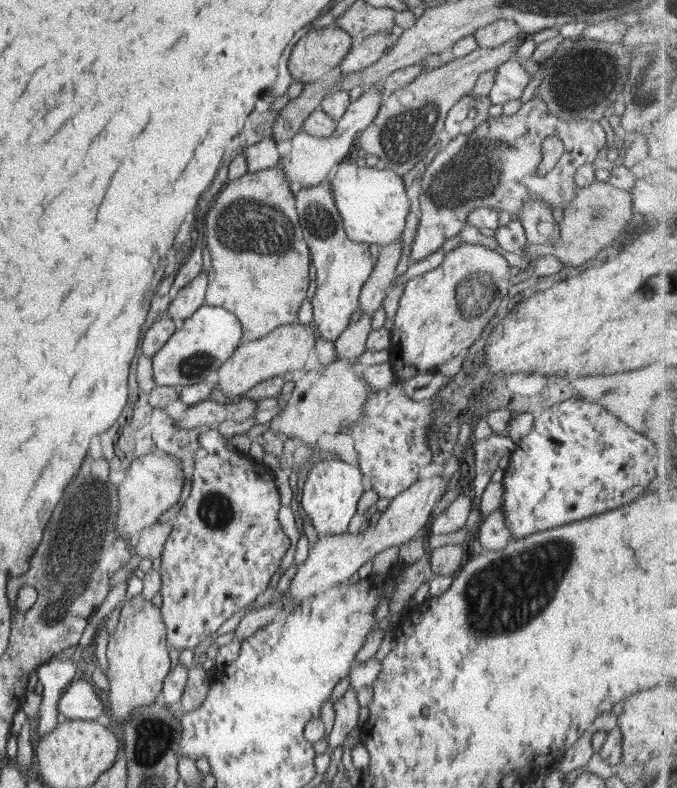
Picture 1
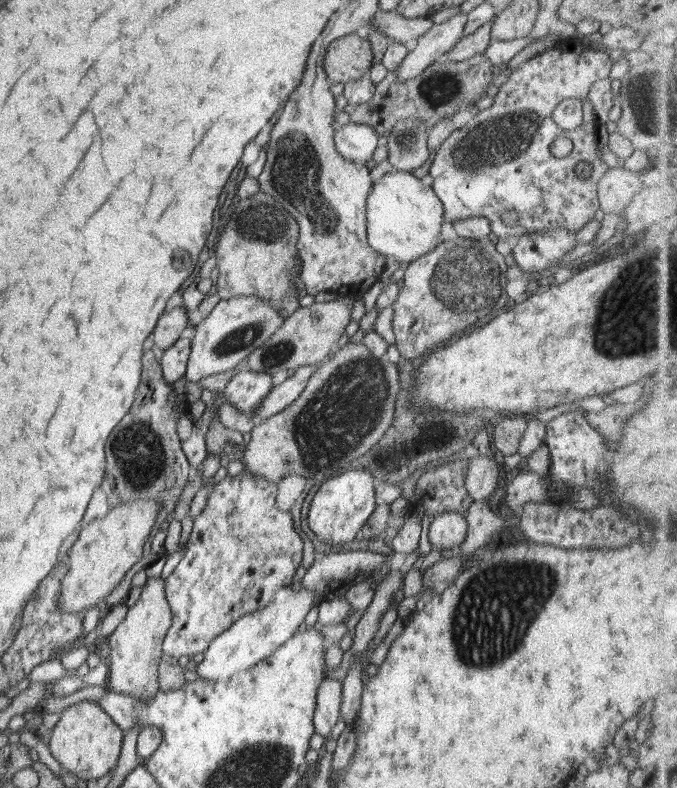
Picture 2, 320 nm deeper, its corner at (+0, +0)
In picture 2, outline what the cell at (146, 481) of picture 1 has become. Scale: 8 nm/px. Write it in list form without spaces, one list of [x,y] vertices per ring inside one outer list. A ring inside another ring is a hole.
[[[138,500],[110,508],[104,519],[83,525],[66,562],[69,566],[60,583],[59,608],[63,612],[84,612],[97,606],[122,582],[125,574],[143,558],[144,544],[154,528],[160,504]]]

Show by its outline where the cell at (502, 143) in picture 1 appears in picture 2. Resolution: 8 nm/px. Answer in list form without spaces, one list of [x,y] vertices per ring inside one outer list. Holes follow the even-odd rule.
[[[574,37],[561,39],[551,50],[520,63],[508,76],[508,80],[500,86],[491,107],[468,120],[465,127],[454,131],[436,150],[429,174],[433,178],[433,191],[439,196],[444,207],[442,222],[453,224],[456,220],[485,216],[490,221],[491,231],[498,235],[499,239],[506,241],[509,237],[522,237],[528,233],[558,227],[579,231],[594,219],[594,214],[600,206],[597,195],[598,183],[608,167],[596,155],[600,122],[587,96],[594,83],[609,78],[612,65],[608,52],[597,51]],[[570,98],[582,101],[583,123],[575,129],[566,130],[554,122],[553,112],[562,99]],[[559,137],[570,138],[573,142],[572,152],[563,158],[554,157],[550,151],[552,142]],[[582,138],[586,150],[584,156],[588,156],[590,160],[596,157],[594,172],[588,180],[580,180],[574,176],[574,164],[582,160]],[[508,210],[520,213],[520,222],[516,227],[508,227],[502,220],[502,214]]]

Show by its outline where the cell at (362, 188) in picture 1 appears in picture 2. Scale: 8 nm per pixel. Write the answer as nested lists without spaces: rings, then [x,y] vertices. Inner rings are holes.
[[[394,170],[373,182],[367,198],[368,244],[389,260],[409,264],[428,254],[442,241],[444,207],[432,187],[422,185],[412,172]]]

